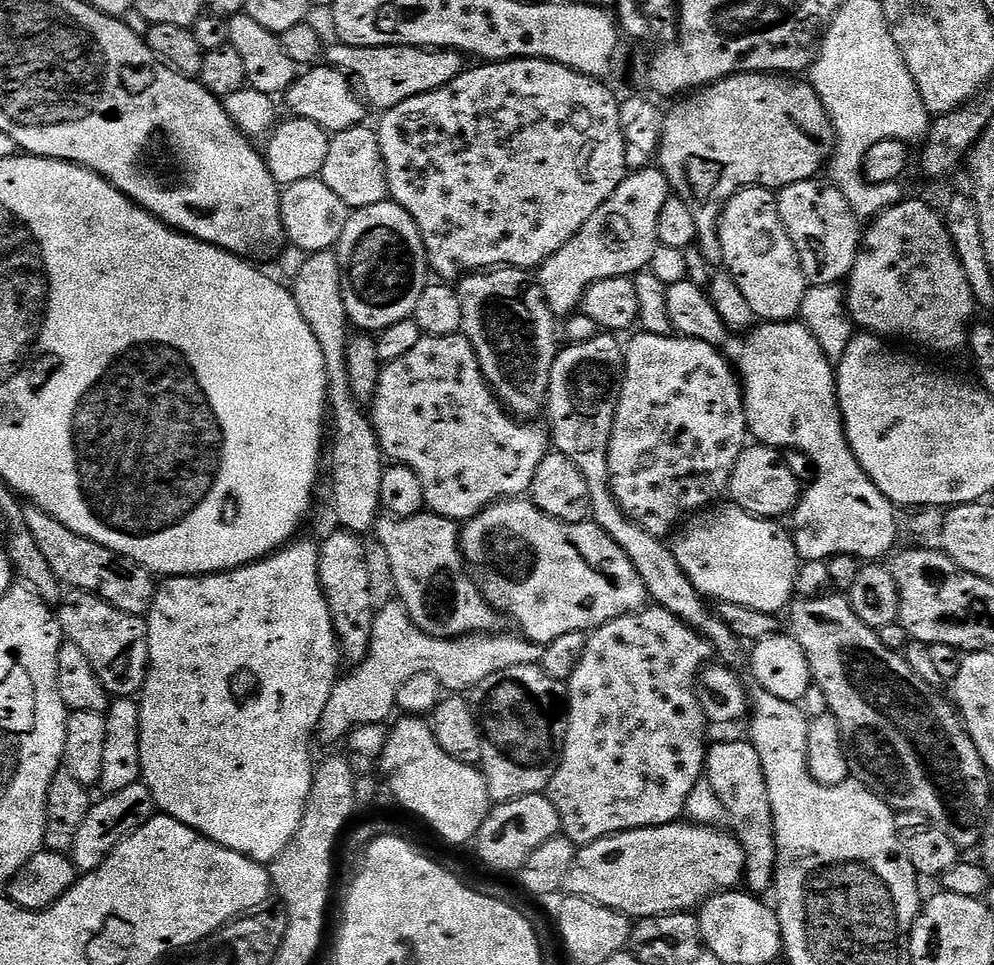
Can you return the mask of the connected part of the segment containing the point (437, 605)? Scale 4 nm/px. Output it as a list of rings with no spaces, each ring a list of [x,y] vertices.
[[[422,511],[417,516],[377,519],[374,536],[380,539],[384,552],[388,555],[388,568],[396,583],[399,603],[404,605],[408,617],[426,634],[443,640],[454,640],[458,636],[488,634],[498,619],[498,613],[485,600],[475,579],[466,571],[464,557],[460,551],[460,533],[457,521],[437,516],[435,512]]]

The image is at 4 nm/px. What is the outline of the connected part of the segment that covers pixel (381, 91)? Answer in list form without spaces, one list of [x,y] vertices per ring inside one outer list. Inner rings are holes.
[[[339,42],[333,45],[329,52],[327,49],[327,63],[355,81],[363,99],[379,110],[393,108],[410,98],[438,90],[458,78],[466,68],[465,57],[451,50],[410,46],[350,46]]]

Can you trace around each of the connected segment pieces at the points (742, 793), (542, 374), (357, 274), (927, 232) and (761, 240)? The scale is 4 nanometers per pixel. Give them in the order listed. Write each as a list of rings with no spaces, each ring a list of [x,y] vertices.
[[[747,739],[724,740],[713,748],[711,745],[704,758],[704,776],[718,802],[722,802],[731,835],[736,837],[744,851],[743,883],[747,891],[764,894],[767,888],[769,891],[773,887],[776,879],[776,835],[774,814],[770,810],[770,794],[766,790],[762,762],[758,762],[758,750],[754,750]]]
[[[494,268],[465,275],[458,284],[462,302],[462,335],[472,343],[472,348],[480,360],[484,383],[494,393],[503,411],[516,418],[536,418],[539,412],[541,415],[545,411],[550,374],[558,351],[557,321],[548,309],[548,304],[533,277],[531,280],[528,276],[531,275],[523,268]]]
[[[385,202],[357,208],[342,230],[342,238],[335,249],[342,274],[342,298],[346,302],[346,314],[353,329],[364,334],[378,334],[394,322],[411,317],[414,306],[418,306],[418,294],[422,294],[426,277],[429,275],[428,258],[424,255],[424,243],[415,222],[395,202]]]
[[[904,198],[900,203],[885,209],[867,225],[860,242],[860,253],[856,256],[854,266],[846,277],[846,303],[847,315],[857,329],[881,338],[897,336],[900,340],[909,340],[910,343],[917,344],[920,348],[929,348],[932,352],[960,352],[963,348],[965,351],[970,344],[970,325],[974,320],[972,315],[978,312],[976,299],[970,290],[970,282],[966,282],[966,270],[962,270],[962,262],[958,262],[952,239],[946,230],[941,213],[937,209],[935,212],[924,200],[909,200],[909,198]]]
[[[744,188],[728,199],[718,225],[723,267],[738,282],[757,321],[770,324],[796,320],[806,289],[800,259],[776,209],[777,199],[777,193],[767,188]]]

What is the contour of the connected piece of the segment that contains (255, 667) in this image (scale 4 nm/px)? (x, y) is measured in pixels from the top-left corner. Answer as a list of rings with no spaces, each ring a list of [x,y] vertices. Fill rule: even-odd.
[[[296,538],[279,552],[265,556],[263,560],[257,560],[255,564],[248,564],[245,568],[234,568],[230,572],[218,572],[206,576],[173,576],[165,579],[156,589],[156,597],[152,600],[152,608],[146,614],[148,622],[148,677],[144,683],[144,691],[139,693],[138,703],[140,706],[140,774],[142,782],[152,791],[152,803],[163,815],[174,818],[186,826],[190,826],[198,835],[204,836],[215,844],[221,844],[223,848],[234,850],[249,860],[257,860],[265,866],[271,865],[280,855],[288,849],[290,843],[300,829],[300,823],[304,817],[304,808],[308,805],[308,795],[312,789],[312,777],[314,775],[314,759],[308,749],[308,739],[311,741],[316,734],[316,727],[322,718],[322,710],[326,710],[326,702],[330,702],[330,694],[334,690],[338,679],[340,664],[342,665],[342,653],[340,645],[336,643],[336,631],[332,625],[330,606],[324,597],[324,591],[320,585],[320,549],[317,541],[300,540]]]

